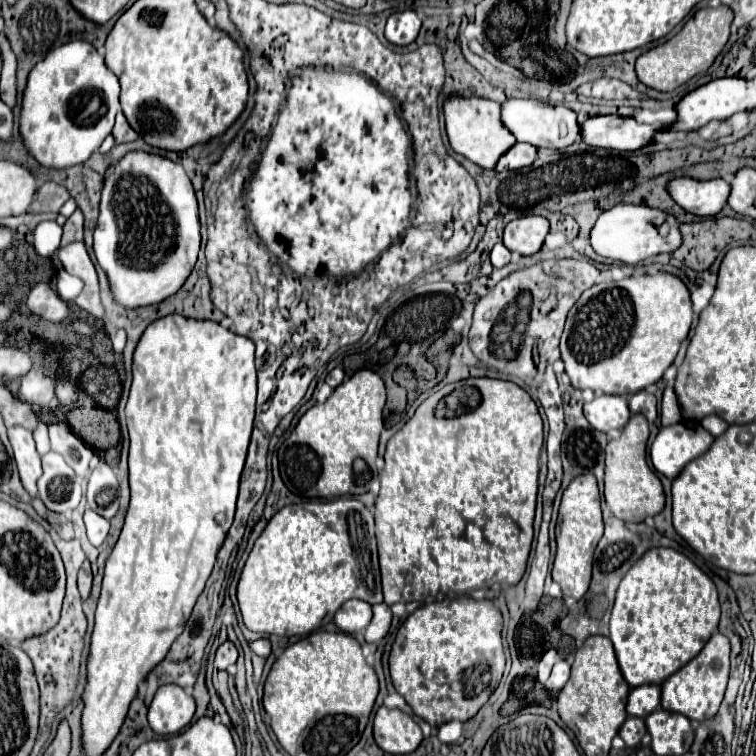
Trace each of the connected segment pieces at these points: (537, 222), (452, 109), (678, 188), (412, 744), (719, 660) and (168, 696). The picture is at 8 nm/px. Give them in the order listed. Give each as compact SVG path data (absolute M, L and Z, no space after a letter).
M527 215L511 221L505 227L503 243L509 251L521 255L533 255L541 249L545 235L549 233L549 221L539 215Z
M451 97L445 101L443 109L445 109L447 135L453 151L467 157L469 161L473 161L483 169L495 169L499 157L517 143L513 133L509 133L509 129L501 125L501 105L495 101L481 97L471 97L471 99Z
M679 177L669 183L669 193L685 211L701 217L713 217L727 205L729 183L725 179L695 181Z
M381 705L375 713L373 735L375 735L375 743L383 751L393 755L415 751L423 739L419 725L407 713L399 709L389 709L385 705Z
M715 633L695 659L691 659L685 667L681 667L661 685L661 707L667 711L681 713L695 721L711 719L723 701L727 679L729 679L729 639L721 633Z
M163 685L157 689L149 705L149 725L157 735L181 733L195 715L195 699L179 685Z

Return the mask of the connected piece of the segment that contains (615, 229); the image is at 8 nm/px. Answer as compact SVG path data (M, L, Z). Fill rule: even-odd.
M617 205L597 219L591 229L591 247L601 257L609 257L621 263L637 265L659 253L673 253L681 245L681 235L673 215L645 205Z

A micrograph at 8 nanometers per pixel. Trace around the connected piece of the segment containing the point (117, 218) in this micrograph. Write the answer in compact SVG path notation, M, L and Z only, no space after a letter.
M129 151L117 161L101 191L93 245L97 263L109 277L113 301L137 309L177 293L193 271L199 243L197 199L185 169L147 151Z

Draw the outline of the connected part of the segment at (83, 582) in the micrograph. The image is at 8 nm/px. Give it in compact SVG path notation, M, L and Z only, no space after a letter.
M85 561L79 569L79 593L81 593L83 599L87 599L89 593L91 593L91 581L93 581L91 565L89 565L89 561Z

